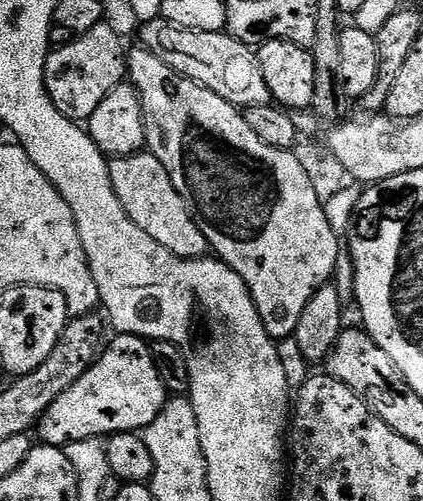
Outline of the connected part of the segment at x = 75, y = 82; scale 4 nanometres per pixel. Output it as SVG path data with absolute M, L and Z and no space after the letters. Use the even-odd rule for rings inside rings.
M108 21L95 24L91 32L70 37L61 47L50 49L49 55L45 57L45 87L51 96L51 104L63 112L73 122L78 124L88 123L91 112L107 100L107 96L116 86L122 85L127 78L127 46L121 43L121 34L115 27L109 26Z

